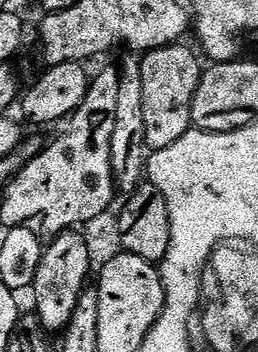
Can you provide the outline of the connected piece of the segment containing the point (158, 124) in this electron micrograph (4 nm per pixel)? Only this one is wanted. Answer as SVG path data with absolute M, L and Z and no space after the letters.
M182 46L156 47L141 56L144 77L144 129L146 147L150 149L168 146L192 127L192 97L200 85L204 67L203 64L198 64L197 54L194 56L188 48Z

